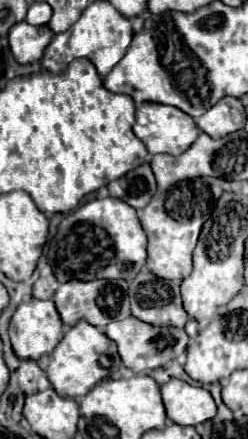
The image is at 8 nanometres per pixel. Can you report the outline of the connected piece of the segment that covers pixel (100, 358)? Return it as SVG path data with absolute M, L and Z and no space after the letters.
M79 321L73 327L69 327L69 331L61 339L61 343L51 353L47 377L53 385L53 389L59 391L59 395L67 395L67 397L75 399L75 397L83 397L101 379L113 375L113 371L117 371L119 365L121 365L121 361L119 361L115 343L109 341L109 337L105 333L101 333L101 329L93 327L87 321Z

